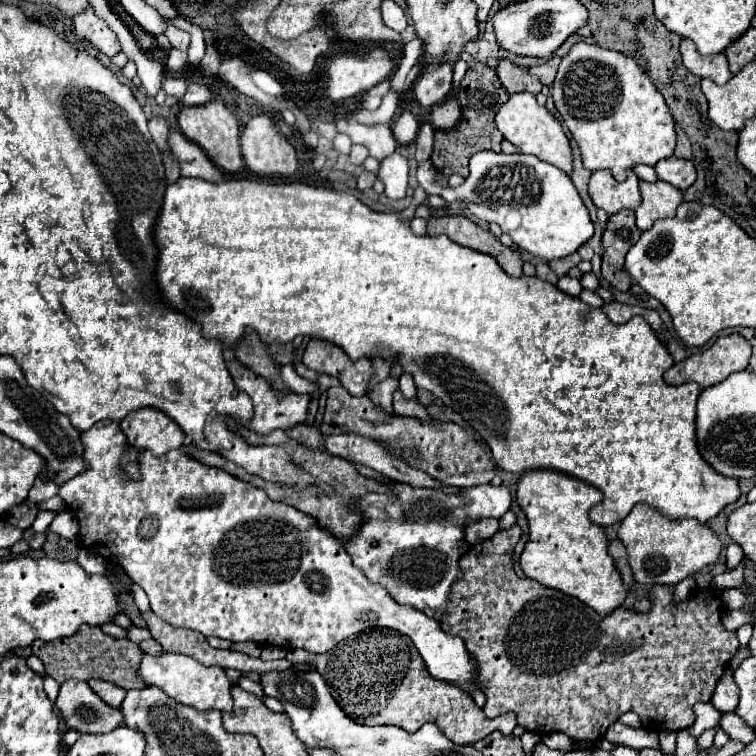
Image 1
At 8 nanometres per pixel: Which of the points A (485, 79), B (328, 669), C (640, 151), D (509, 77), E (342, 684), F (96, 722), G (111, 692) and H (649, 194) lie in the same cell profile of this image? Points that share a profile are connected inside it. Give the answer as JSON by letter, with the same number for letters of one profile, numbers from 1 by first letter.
{"A":1,"B":2,"C":3,"D":4,"E":2,"F":5,"G":6,"H":7}

